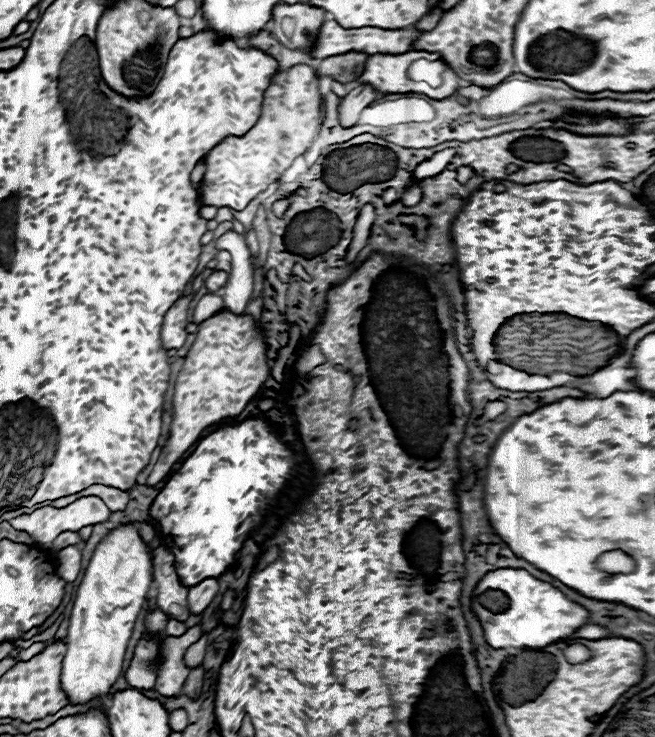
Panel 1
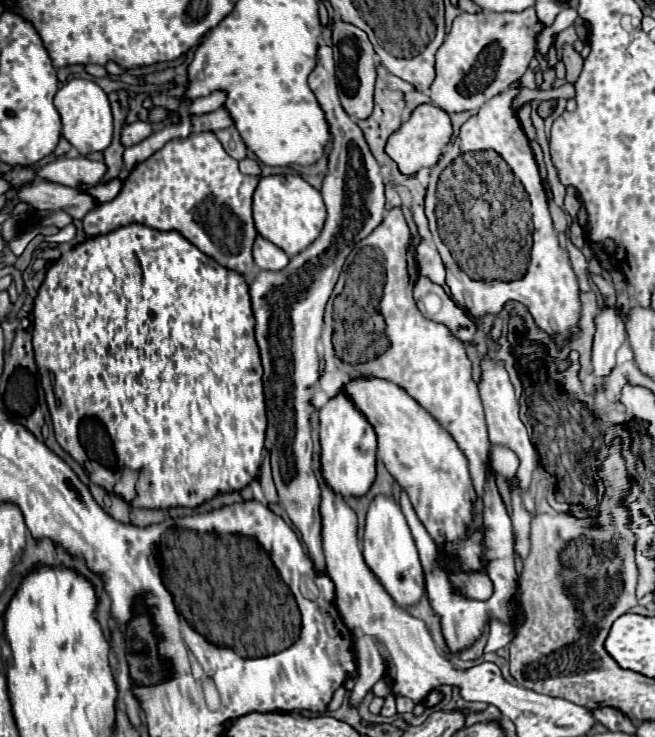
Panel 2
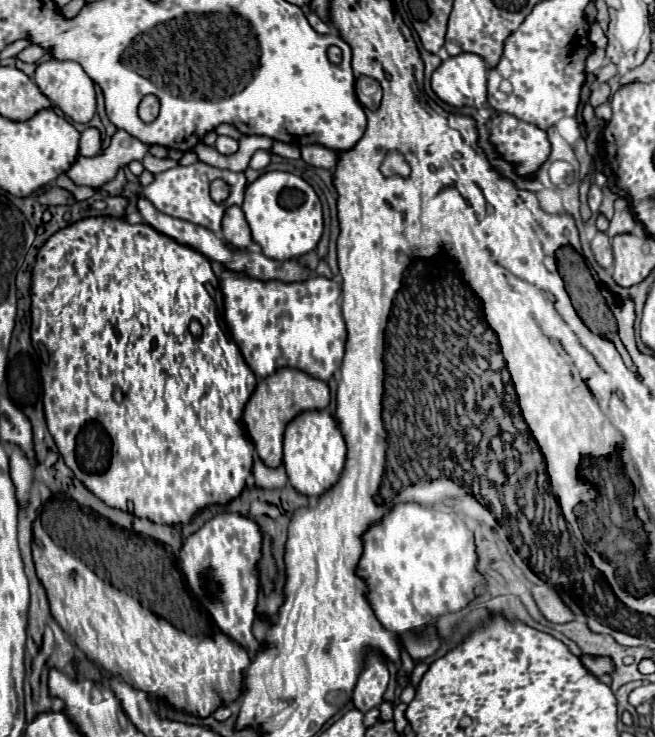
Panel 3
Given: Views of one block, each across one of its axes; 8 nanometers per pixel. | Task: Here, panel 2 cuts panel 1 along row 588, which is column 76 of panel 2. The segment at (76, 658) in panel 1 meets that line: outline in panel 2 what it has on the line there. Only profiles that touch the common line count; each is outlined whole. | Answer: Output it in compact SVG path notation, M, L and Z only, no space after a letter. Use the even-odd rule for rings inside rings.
M74 78L66 82L54 96L54 106L62 118L62 136L80 152L102 152L112 142L112 112L106 92L92 80Z

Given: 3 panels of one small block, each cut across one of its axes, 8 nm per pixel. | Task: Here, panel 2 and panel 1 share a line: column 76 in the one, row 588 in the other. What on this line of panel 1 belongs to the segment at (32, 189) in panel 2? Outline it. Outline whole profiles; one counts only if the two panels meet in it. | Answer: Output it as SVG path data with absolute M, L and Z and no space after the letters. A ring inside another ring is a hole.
M214 578L202 580L194 588L190 588L190 596L188 596L188 600L190 600L190 612L192 614L204 612L210 606L210 602L214 600L216 594L218 594L218 580L214 580Z

